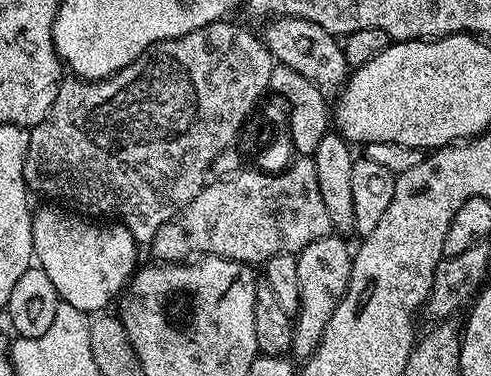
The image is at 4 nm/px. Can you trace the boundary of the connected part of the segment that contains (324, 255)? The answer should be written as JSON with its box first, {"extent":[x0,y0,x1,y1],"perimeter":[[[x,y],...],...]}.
{"extent":[291,235,353,359],"perimeter":[[[339,235],[319,237],[310,241],[300,249],[297,254],[297,287],[299,288],[299,311],[294,314],[293,339],[291,340],[291,353],[296,358],[306,359],[312,357],[319,345],[321,335],[325,331],[325,323],[333,319],[333,311],[337,311],[337,303],[345,295],[349,287],[349,279],[353,271],[352,246],[347,246]]]}

